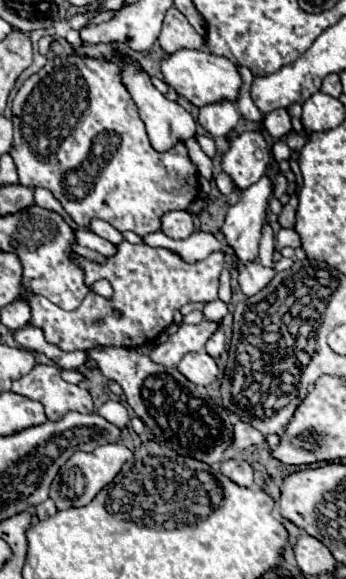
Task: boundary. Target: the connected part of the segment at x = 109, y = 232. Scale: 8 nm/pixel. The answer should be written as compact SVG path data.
M93 219L91 223L89 223L89 229L95 233L95 235L99 235L99 237L103 237L103 239L107 239L107 241L111 241L111 243L119 243L119 241L123 241L123 237L121 237L121 233L115 229L115 227L111 227L107 221L101 221L101 219Z

